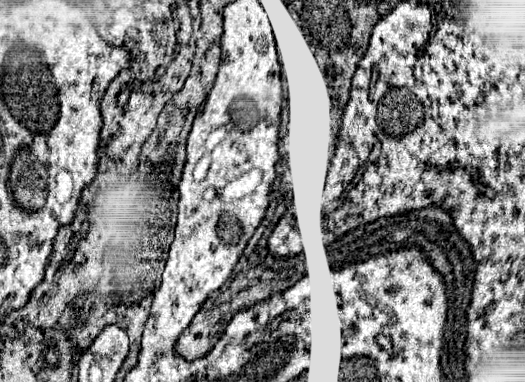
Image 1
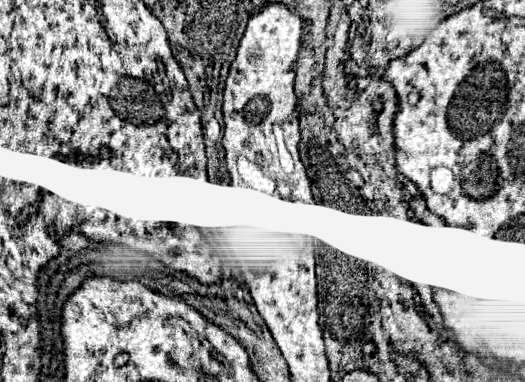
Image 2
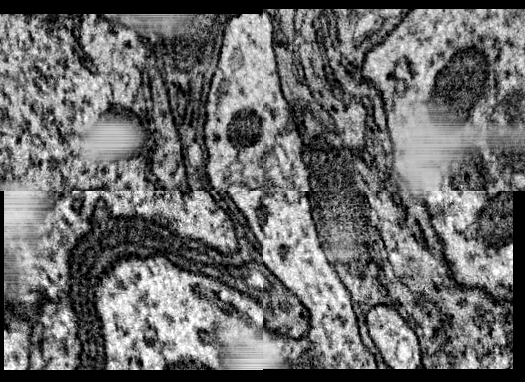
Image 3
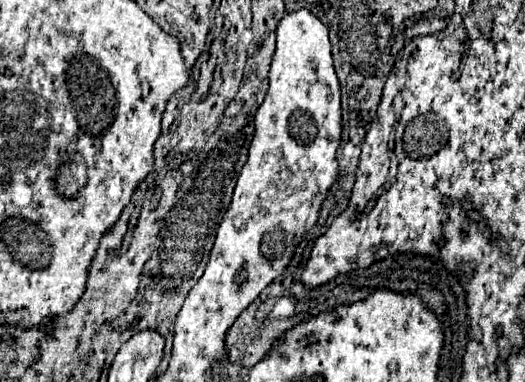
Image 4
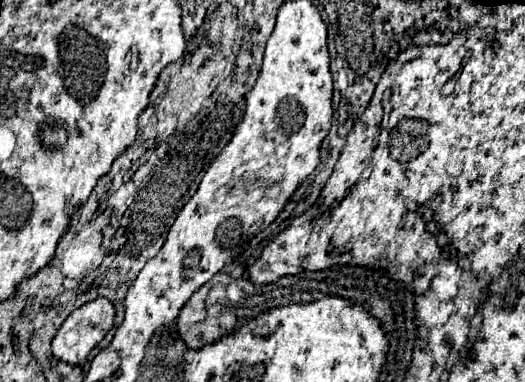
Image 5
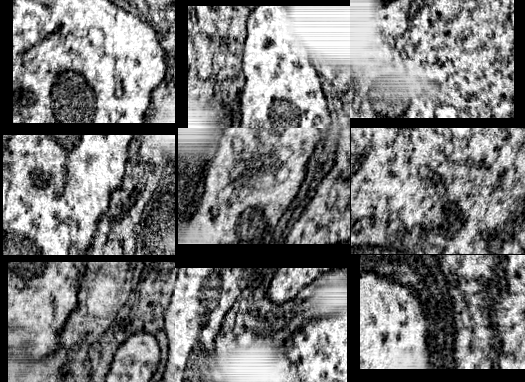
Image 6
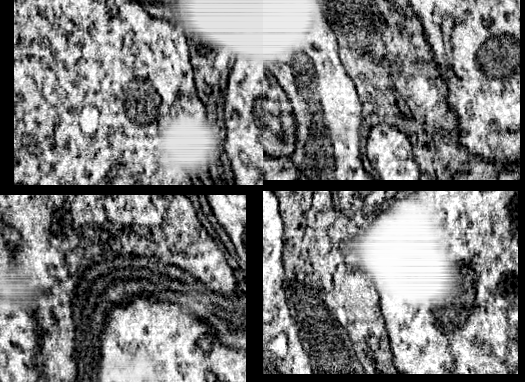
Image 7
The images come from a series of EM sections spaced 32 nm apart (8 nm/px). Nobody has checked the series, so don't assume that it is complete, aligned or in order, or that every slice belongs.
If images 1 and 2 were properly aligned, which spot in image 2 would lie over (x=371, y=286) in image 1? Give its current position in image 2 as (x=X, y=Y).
(x=135, y=306)

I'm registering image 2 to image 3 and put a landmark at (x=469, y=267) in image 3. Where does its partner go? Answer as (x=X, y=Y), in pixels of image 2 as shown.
(x=463, y=337)

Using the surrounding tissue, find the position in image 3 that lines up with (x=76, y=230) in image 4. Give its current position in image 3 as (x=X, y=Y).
(x=449, y=207)

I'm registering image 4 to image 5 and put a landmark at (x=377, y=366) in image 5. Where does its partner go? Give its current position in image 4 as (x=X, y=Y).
(x=431, y=361)

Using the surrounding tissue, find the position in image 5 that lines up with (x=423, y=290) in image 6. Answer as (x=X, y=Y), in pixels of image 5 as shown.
(x=385, y=331)

